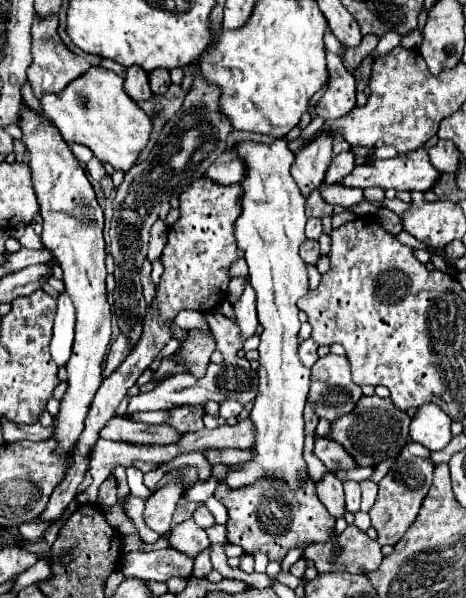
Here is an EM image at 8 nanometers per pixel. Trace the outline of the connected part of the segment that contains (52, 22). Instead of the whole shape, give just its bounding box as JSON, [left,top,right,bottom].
[27,17,91,99]

